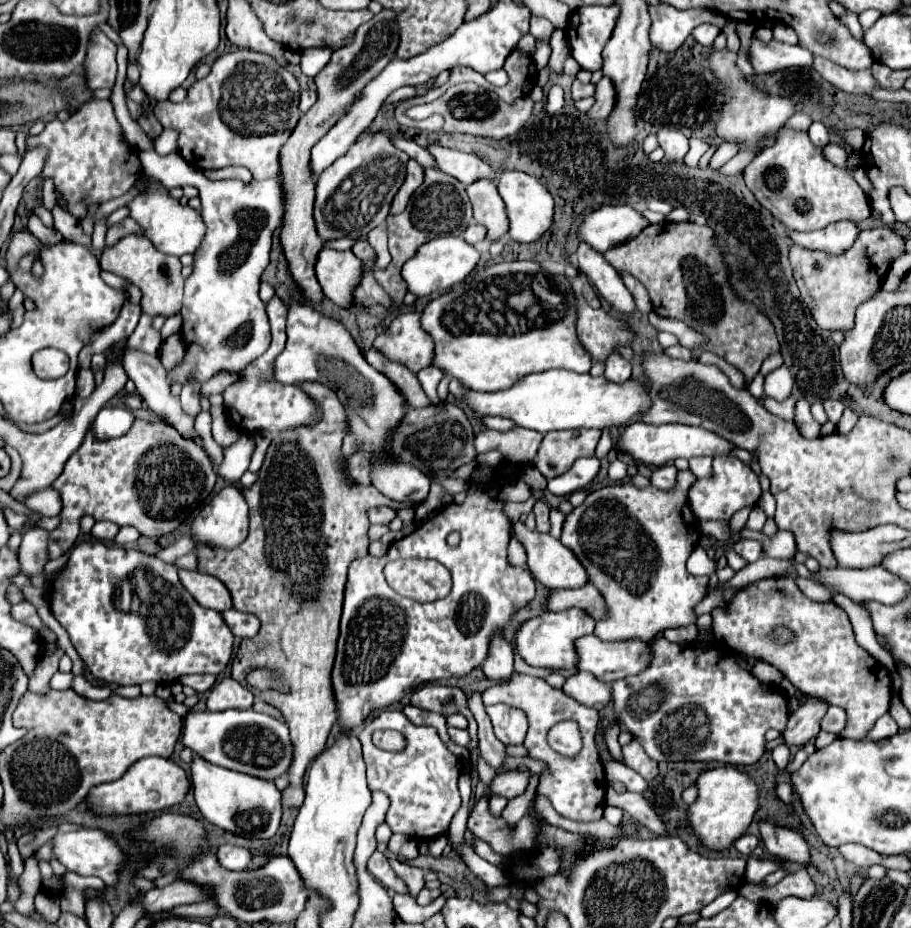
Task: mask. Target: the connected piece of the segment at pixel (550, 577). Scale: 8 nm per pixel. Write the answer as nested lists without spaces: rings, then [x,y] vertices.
[[[521,521],[513,525],[513,535],[523,543],[523,547],[527,551],[527,569],[543,587],[567,589],[567,587],[581,587],[581,585],[587,583],[583,565],[577,561],[577,557],[573,557],[573,553],[565,545],[561,545],[559,539],[551,537],[549,533],[529,531]]]

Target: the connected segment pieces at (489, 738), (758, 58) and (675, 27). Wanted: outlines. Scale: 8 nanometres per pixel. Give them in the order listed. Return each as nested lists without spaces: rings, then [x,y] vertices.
[[[475,693],[469,697],[469,709],[473,711],[475,715],[475,721],[479,725],[477,729],[477,739],[479,739],[479,755],[485,759],[485,763],[489,767],[493,767],[495,771],[501,771],[505,773],[505,745],[501,741],[497,741],[495,733],[493,733],[493,725],[485,713],[485,707],[483,707],[483,701],[481,701],[481,695]]]
[[[751,37],[747,55],[755,73],[773,73],[777,69],[787,69],[787,67],[811,67],[813,63],[811,51],[775,39],[763,43],[757,37]]]
[[[663,3],[657,7],[649,7],[651,15],[651,43],[669,53],[683,45],[683,41],[691,35],[691,31],[701,23],[715,23],[723,27],[729,19],[725,15],[713,13],[709,9],[689,9],[689,11],[677,11],[675,7]]]

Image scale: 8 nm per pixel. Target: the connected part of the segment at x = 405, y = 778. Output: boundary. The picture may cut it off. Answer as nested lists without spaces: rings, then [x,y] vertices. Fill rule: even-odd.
[[[381,711],[361,731],[359,741],[367,763],[367,783],[371,791],[383,791],[391,805],[385,823],[393,833],[403,833],[417,839],[433,839],[447,833],[453,815],[461,807],[457,779],[461,775],[461,761],[449,753],[433,727],[415,727],[401,711]],[[375,729],[395,729],[407,739],[407,747],[401,753],[381,751],[371,745],[371,733]]]

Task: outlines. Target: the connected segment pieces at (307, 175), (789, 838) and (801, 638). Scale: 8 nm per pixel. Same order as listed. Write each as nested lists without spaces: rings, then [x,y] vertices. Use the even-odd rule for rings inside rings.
[[[383,9],[377,13],[371,21],[361,25],[357,29],[353,43],[345,45],[343,49],[333,51],[333,57],[329,65],[315,77],[317,85],[317,105],[313,105],[297,123],[295,131],[287,139],[287,143],[281,147],[279,153],[279,181],[283,187],[283,197],[285,197],[285,211],[283,211],[283,225],[279,233],[279,241],[289,265],[289,273],[297,287],[303,293],[303,299],[311,305],[317,305],[323,301],[323,291],[317,283],[313,265],[317,259],[319,249],[323,247],[321,237],[317,235],[315,229],[315,219],[313,219],[313,203],[315,203],[315,177],[311,173],[311,149],[313,145],[347,113],[349,105],[355,101],[355,97],[361,93],[361,89],[375,79],[381,69],[395,57],[395,51],[399,47],[399,25],[395,19],[393,9]]]
[[[759,821],[759,833],[765,849],[771,855],[779,857],[781,861],[789,859],[789,861],[809,863],[809,847],[797,831],[775,825],[773,821]]]
[[[769,577],[751,583],[733,597],[729,613],[711,615],[713,633],[719,641],[743,655],[775,665],[803,695],[843,707],[847,711],[847,729],[841,733],[843,737],[865,737],[871,725],[887,713],[893,683],[889,671],[855,643],[851,621],[841,607],[805,597],[791,579]],[[777,625],[793,629],[795,641],[789,645],[775,645],[769,633]]]

